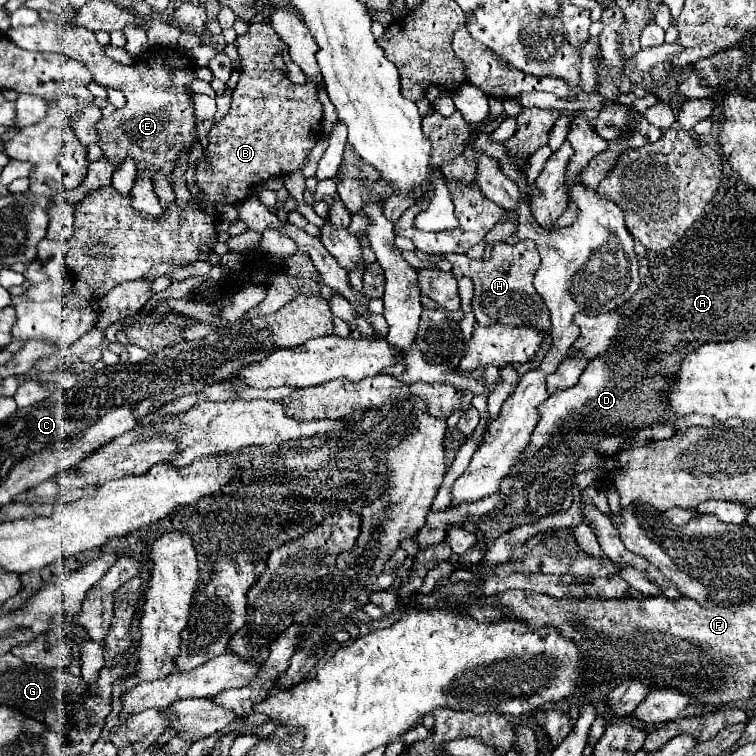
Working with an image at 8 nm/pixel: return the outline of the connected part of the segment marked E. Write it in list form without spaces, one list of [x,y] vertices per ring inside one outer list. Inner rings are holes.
[[[41,20],[35,26],[9,28],[5,34],[11,38],[11,42],[15,40],[19,48],[59,52],[77,62],[83,62],[91,70],[93,82],[119,88],[125,94],[127,104],[121,110],[115,110],[111,116],[101,118],[97,124],[101,150],[115,168],[119,168],[125,158],[135,160],[135,180],[149,178],[155,182],[161,174],[173,186],[173,170],[177,168],[179,158],[183,152],[189,154],[189,150],[199,142],[195,130],[195,108],[189,92],[189,84],[195,80],[195,64],[181,48],[153,48],[142,53],[135,66],[123,66],[105,54],[103,46],[95,40],[95,34],[87,28],[59,26]],[[145,170],[149,174],[145,174]]]

